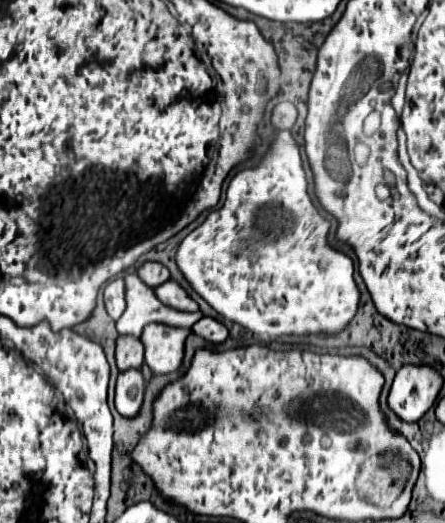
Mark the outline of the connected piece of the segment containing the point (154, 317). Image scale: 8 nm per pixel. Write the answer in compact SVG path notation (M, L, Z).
M128 273L126 281L126 311L116 321L116 329L122 335L140 337L144 325L148 323L164 323L172 327L186 327L190 329L202 315L202 311L186 313L166 307L154 295L154 289L148 287L136 273Z

